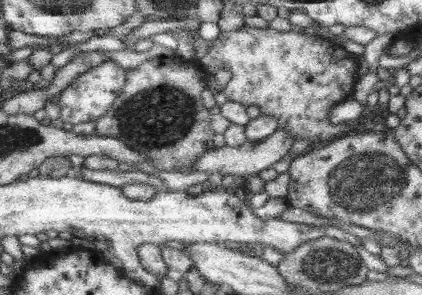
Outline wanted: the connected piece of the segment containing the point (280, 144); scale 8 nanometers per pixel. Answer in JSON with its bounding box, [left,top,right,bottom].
[193,130,294,181]

